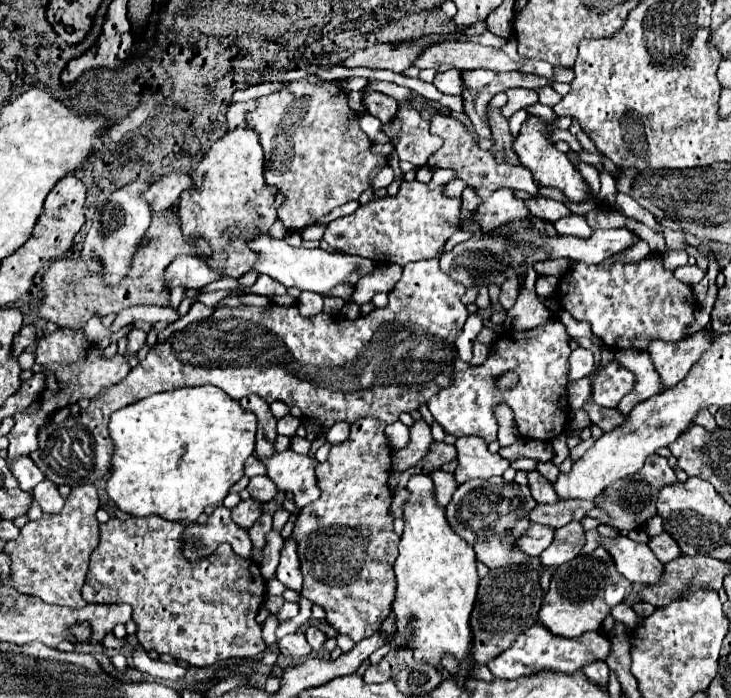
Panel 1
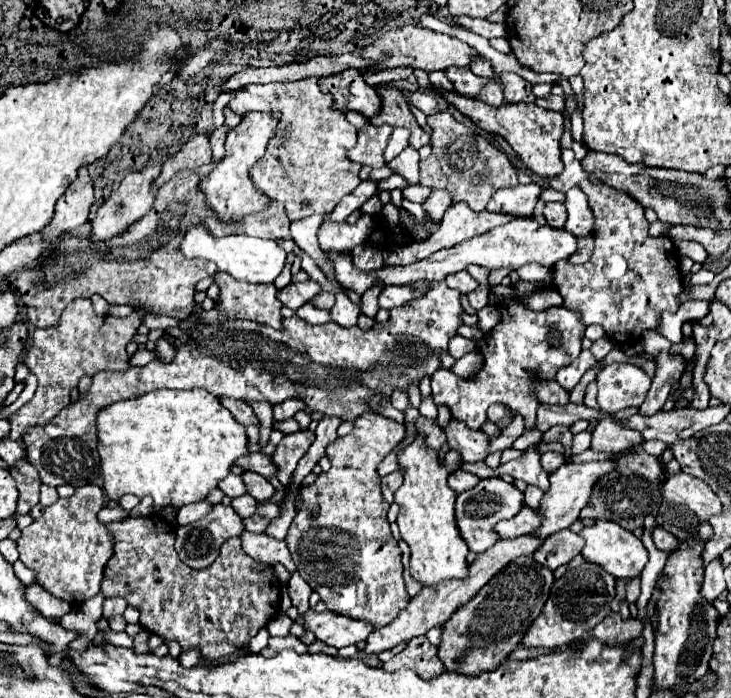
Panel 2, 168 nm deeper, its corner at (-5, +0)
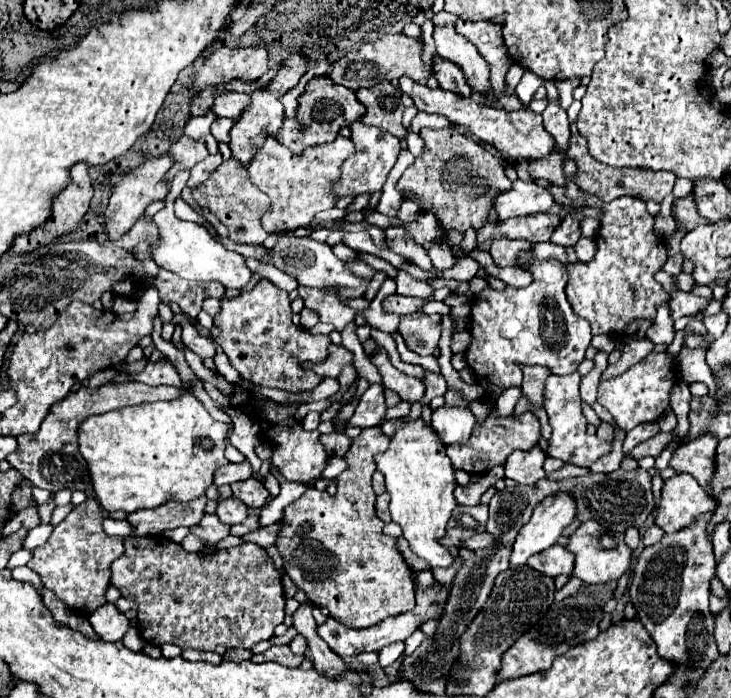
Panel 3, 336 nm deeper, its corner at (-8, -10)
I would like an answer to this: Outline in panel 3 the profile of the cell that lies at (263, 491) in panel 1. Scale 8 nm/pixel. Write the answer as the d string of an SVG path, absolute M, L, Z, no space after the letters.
M249 477L239 483L231 483L231 489L233 489L233 497L241 499L247 507L253 509L261 509L269 499L269 491L255 477Z

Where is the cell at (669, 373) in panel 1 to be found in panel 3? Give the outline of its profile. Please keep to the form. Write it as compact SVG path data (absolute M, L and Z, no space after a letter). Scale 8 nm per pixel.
M643 423L635 429L631 429L627 435L625 435L625 441L623 441L623 453L629 455L631 449L643 441L647 441L649 437L657 435L659 433L659 425L657 423Z

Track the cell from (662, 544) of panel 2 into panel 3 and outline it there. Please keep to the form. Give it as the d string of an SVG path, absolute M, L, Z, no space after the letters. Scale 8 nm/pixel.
M649 525L641 539L643 539L643 545L645 545L645 547L649 547L649 545L657 543L661 537L663 537L663 531L661 531L657 525Z

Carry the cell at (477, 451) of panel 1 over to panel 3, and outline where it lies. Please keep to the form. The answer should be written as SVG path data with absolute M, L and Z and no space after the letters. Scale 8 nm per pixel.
M443 405L433 411L431 427L437 431L441 441L449 445L451 441L467 441L475 425L475 415L469 407L451 407Z

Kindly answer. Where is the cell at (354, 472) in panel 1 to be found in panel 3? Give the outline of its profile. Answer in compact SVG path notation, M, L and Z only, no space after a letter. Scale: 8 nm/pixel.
M379 427L363 429L357 439L353 439L347 451L347 469L339 475L337 495L329 497L327 491L307 489L299 499L285 507L281 517L281 529L275 541L283 557L283 569L293 579L293 583L305 591L305 595L317 607L327 607L329 615L345 627L363 629L377 625L379 621L411 611L415 607L415 581L413 571L407 567L403 555L397 551L395 539L383 535L383 521L375 515L375 493L371 487L371 477L375 473L373 457L389 447L389 437L381 433Z

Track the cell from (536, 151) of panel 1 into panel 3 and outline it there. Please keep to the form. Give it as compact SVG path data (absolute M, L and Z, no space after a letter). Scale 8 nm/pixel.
M401 77L399 86L403 93L411 95L411 99L415 101L415 107L419 111L427 111L427 113L439 113L445 115L447 119L451 119L451 123L457 125L467 125L471 127L473 135L489 145L493 145L499 153L505 153L511 159L541 159L545 155L549 155L555 147L555 143L551 141L551 135L547 135L547 131L543 131L543 119L541 115L533 113L531 109L519 109L519 111L503 111L497 105L487 105L477 101L475 97L461 97L457 93L449 93L443 89L429 89L427 85L419 85L415 81L411 81L409 77Z

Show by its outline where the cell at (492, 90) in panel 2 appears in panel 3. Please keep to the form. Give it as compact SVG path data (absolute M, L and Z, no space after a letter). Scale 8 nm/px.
M451 23L435 25L433 39L435 39L437 55L457 63L463 69L465 79L471 89L475 89L477 93L491 91L487 61L481 59L473 43L469 43L463 35L459 35Z

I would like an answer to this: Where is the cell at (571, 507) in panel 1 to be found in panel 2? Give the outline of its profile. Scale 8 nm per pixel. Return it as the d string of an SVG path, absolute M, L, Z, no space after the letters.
M524 507L516 517L508 519L508 521L500 521L496 525L496 533L500 533L502 539L528 535L528 533L534 533L536 529L540 529L542 521L544 521L544 515L538 509Z

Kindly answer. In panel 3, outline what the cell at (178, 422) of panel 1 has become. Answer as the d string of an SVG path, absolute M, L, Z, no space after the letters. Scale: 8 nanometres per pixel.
M183 393L173 401L141 403L117 411L89 417L79 425L79 451L87 461L93 491L105 511L133 513L139 509L159 507L167 499L191 501L205 493L211 485L215 469L227 465L225 451L227 425L211 419L207 409L191 393Z

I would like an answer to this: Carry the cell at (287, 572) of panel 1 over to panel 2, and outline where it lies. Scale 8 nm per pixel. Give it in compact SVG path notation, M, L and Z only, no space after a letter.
M298 571L292 573L290 581L288 581L288 593L290 593L290 599L292 599L292 605L298 607L298 613L304 613L310 609L308 605L308 599L310 599L310 585L300 577Z

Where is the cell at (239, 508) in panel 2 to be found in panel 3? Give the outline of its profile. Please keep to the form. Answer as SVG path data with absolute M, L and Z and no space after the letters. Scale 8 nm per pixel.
M229 497L229 499L221 499L217 503L217 511L215 515L227 523L227 525L235 525L235 523L243 523L243 519L247 517L247 505L243 505L239 499Z

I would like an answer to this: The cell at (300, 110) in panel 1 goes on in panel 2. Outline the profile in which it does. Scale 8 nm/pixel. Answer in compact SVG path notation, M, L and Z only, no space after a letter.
M308 77L292 83L268 83L268 85L248 85L228 103L228 107L238 113L246 115L248 111L278 111L280 121L276 127L274 137L266 147L266 157L262 163L252 171L252 181L256 189L268 195L274 201L280 201L286 207L290 221L300 221L314 213L330 215L330 211L340 203L340 199L352 193L360 183L360 163L348 159L348 151L356 145L358 129L346 121L346 113L334 109L334 97L330 93L322 93L318 79Z

